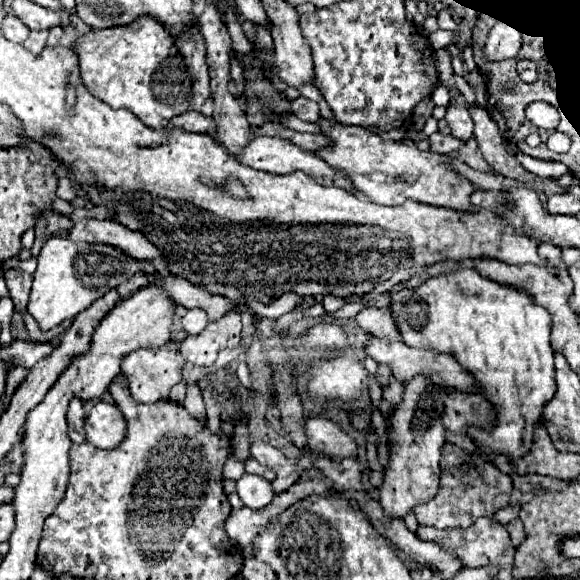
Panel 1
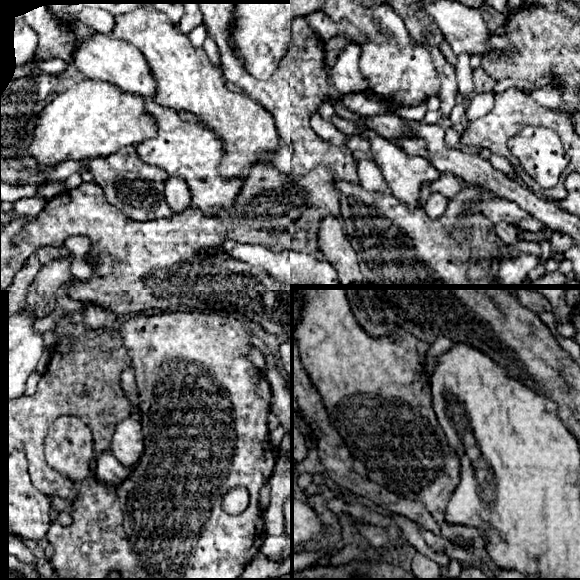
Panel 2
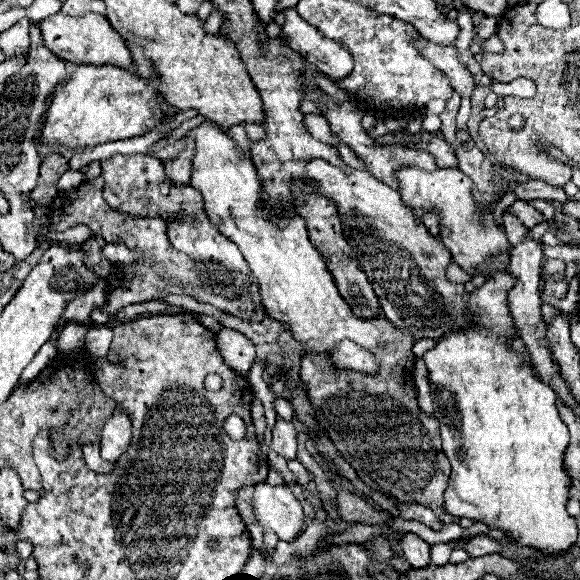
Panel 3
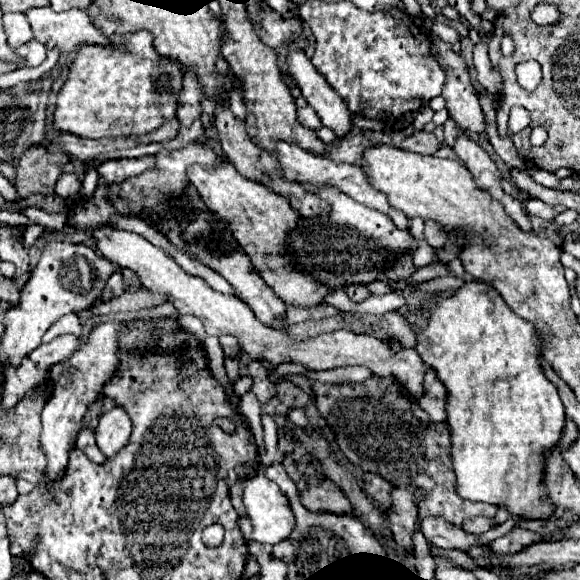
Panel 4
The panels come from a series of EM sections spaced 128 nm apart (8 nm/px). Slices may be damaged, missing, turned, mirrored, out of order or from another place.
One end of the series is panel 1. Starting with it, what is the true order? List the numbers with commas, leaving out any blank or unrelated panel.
1, 4, 3, 2

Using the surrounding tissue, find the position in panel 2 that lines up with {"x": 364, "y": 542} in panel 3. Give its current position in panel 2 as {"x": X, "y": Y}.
{"x": 368, "y": 539}

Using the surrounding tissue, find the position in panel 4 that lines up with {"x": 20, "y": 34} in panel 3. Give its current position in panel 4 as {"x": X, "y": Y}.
{"x": 20, "y": 34}

